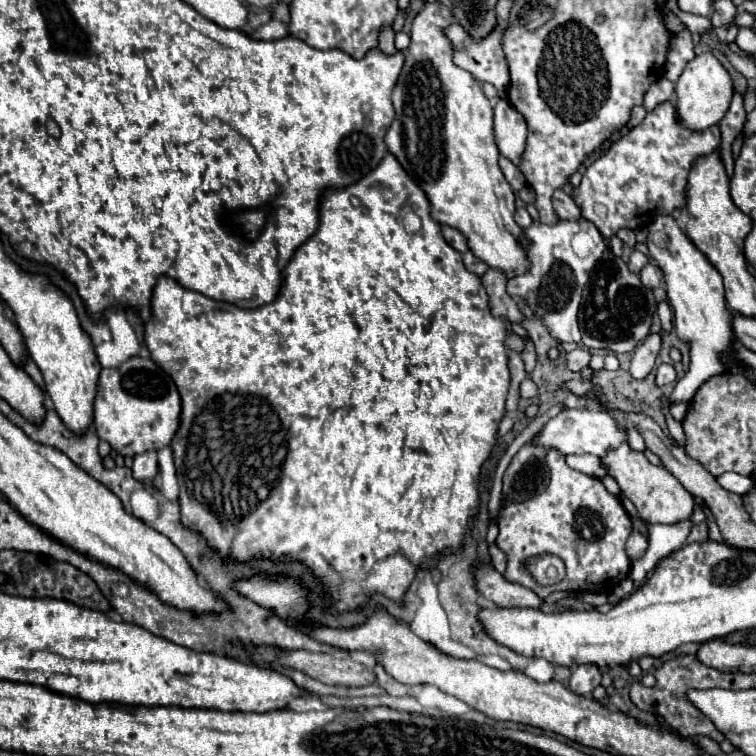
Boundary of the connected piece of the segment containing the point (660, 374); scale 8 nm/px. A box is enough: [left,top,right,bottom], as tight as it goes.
[656,364,676,386]

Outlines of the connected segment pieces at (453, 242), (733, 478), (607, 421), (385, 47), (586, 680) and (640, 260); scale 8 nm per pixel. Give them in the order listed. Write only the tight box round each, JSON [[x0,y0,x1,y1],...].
[[442,226,468,254],[716,472,752,494],[538,408,628,458],[378,28,396,56],[570,664,600,696],[628,250,648,274]]

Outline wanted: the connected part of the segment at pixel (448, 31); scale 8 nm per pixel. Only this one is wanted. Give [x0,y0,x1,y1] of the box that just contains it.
[444,24,471,46]

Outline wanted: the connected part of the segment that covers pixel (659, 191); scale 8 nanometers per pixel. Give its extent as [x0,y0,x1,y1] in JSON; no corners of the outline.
[572,100,720,238]

